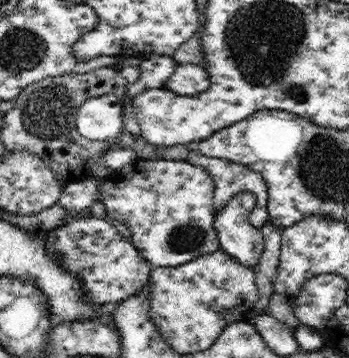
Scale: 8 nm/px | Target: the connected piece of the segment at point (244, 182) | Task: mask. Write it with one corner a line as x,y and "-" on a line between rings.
190,151
190,153
188,153
186,161
192,165
197,165
198,167
207,169
211,175
215,185
213,204
217,212
221,212
236,193
249,191
255,197
255,206
252,208
251,214
249,215
250,223
257,228
261,228
264,224
268,223
268,186
260,172
257,172
249,166
239,162
233,162
216,157
206,157
196,153
195,151

